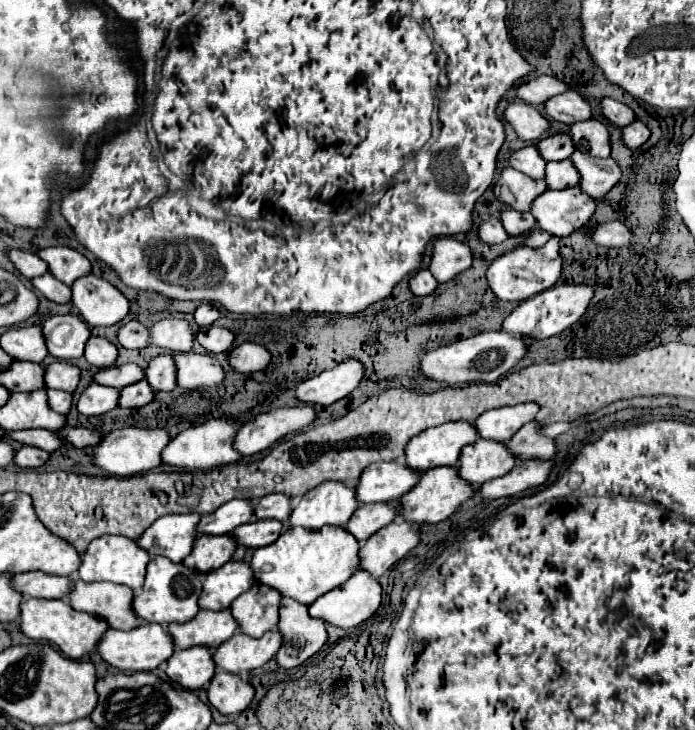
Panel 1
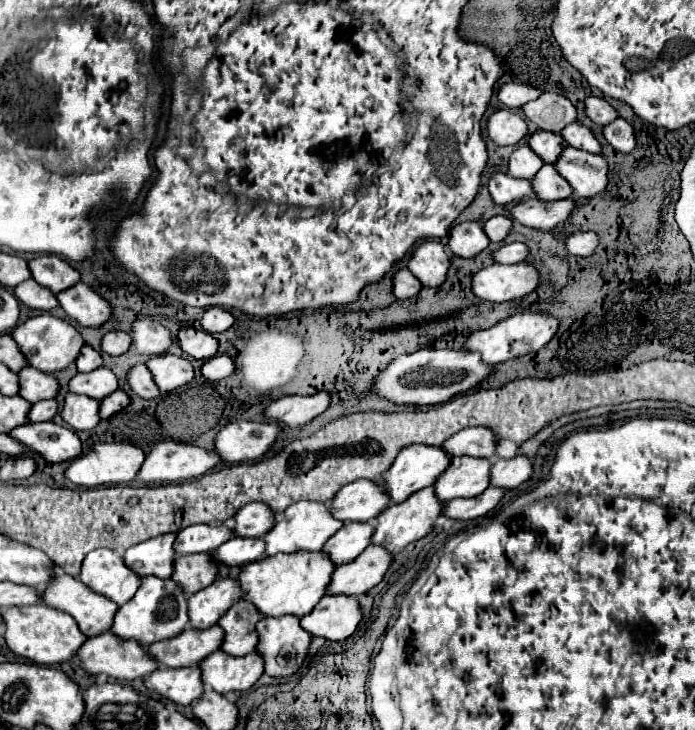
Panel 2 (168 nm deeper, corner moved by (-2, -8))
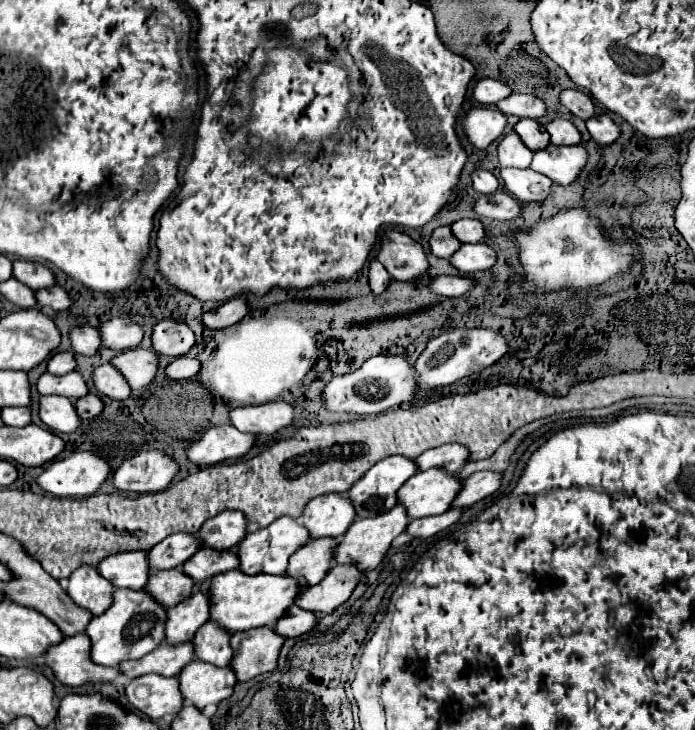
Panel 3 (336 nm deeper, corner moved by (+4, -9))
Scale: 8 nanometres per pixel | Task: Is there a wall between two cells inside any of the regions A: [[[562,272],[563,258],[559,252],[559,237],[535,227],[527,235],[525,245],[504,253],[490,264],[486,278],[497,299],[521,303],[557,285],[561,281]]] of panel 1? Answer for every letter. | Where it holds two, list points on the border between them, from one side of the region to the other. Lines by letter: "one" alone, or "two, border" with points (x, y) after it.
A: two, border (553, 236), (539, 247), (525, 245)

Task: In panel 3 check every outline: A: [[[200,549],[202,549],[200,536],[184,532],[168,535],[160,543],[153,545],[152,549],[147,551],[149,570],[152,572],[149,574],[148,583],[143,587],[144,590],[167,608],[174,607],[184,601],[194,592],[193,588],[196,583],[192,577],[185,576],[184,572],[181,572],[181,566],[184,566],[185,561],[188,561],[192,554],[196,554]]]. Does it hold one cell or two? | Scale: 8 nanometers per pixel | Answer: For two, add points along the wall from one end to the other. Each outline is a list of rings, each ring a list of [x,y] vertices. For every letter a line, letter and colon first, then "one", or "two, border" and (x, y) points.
A: two, border (180, 568), (155, 569), (152, 571)

